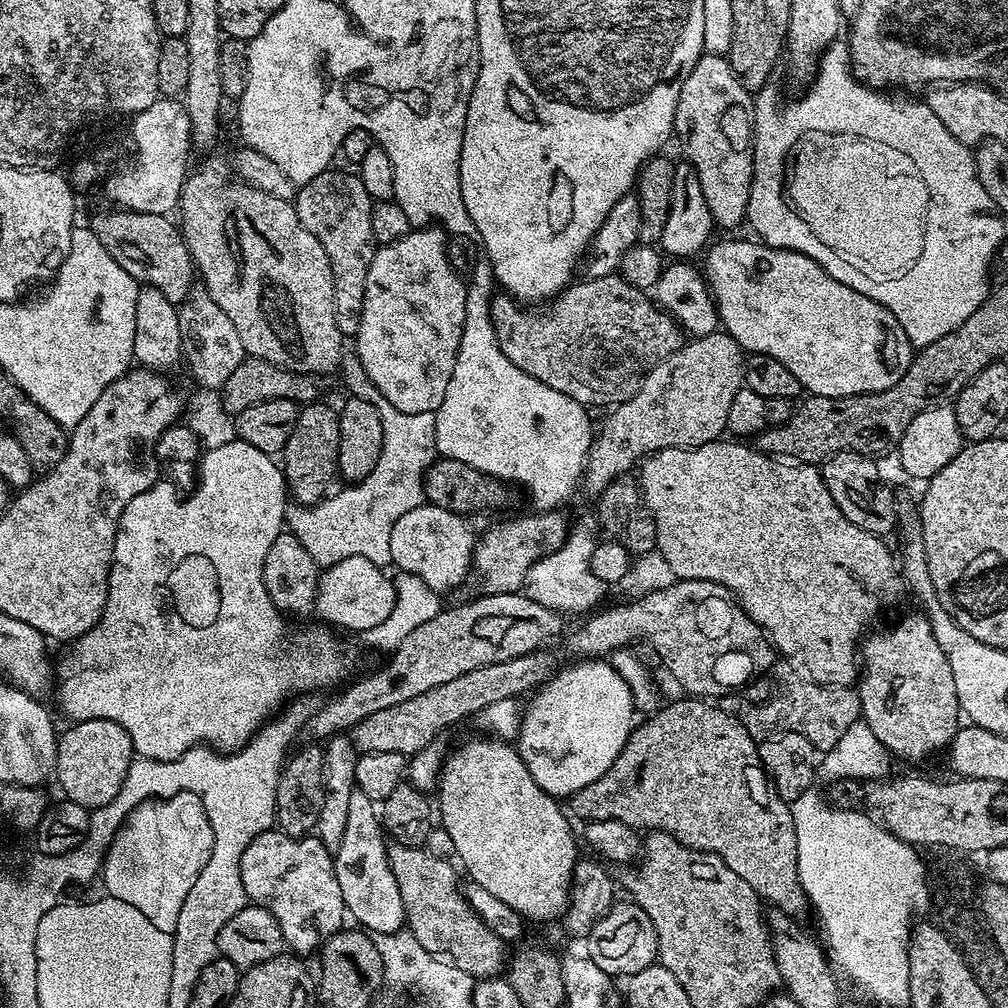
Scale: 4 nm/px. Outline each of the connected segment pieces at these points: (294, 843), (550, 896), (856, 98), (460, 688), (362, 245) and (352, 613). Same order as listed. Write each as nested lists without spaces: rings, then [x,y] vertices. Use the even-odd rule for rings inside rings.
[[[279,830],[258,834],[242,854],[240,877],[245,897],[274,914],[285,945],[296,954],[308,954],[308,944],[316,940],[312,936],[312,920],[324,920],[324,916],[308,912],[304,896],[342,896],[333,853],[315,834],[288,836]]]
[[[497,738],[486,739],[468,740],[461,748],[453,747],[447,753],[438,783],[439,823],[446,834],[450,834],[455,859],[462,868],[464,863],[471,882],[494,894],[529,921],[563,917],[569,905],[572,873],[578,861],[576,836],[568,825],[569,817],[566,812],[564,817],[563,810],[556,805],[559,804],[557,797],[534,782],[524,759],[511,743]]]
[[[833,42],[824,49],[811,84],[812,89],[801,100],[796,100],[793,104],[783,104],[768,86],[755,93],[756,126],[752,141],[752,189],[748,199],[747,223],[749,225],[752,223],[753,230],[760,235],[757,237],[768,247],[787,248],[789,252],[806,254],[808,258],[814,258],[814,262],[821,264],[834,278],[838,278],[838,282],[866,294],[872,300],[877,300],[883,308],[892,311],[894,318],[898,318],[898,322],[906,330],[908,341],[912,344],[913,349],[924,348],[936,339],[942,338],[943,335],[950,334],[982,306],[990,293],[990,285],[988,286],[984,281],[984,275],[987,274],[988,267],[991,266],[992,259],[995,258],[996,251],[999,250],[1000,243],[1004,240],[1004,224],[999,220],[1001,217],[997,215],[997,206],[990,198],[990,194],[986,194],[986,190],[982,190],[982,182],[978,182],[973,149],[969,145],[960,144],[958,138],[954,138],[954,134],[950,134],[950,130],[946,130],[946,126],[942,126],[941,120],[935,116],[934,110],[930,110],[928,103],[920,101],[919,104],[916,100],[898,100],[894,97],[896,95],[884,90],[869,88],[867,84],[858,80],[852,72],[847,43]],[[784,168],[792,168],[795,172],[805,170],[807,172],[845,172],[855,176],[859,172],[872,172],[872,200],[868,200],[868,192],[864,192],[864,196],[857,196],[860,200],[860,208],[816,208],[818,236],[812,236],[812,232],[808,232],[808,228],[804,228],[804,224],[800,224],[800,220],[796,220],[796,216],[788,216],[788,220],[784,220],[784,212],[788,212],[788,208],[784,208],[784,204],[780,204],[780,188],[760,188],[760,176],[764,176],[764,172],[781,172]],[[852,268],[856,272],[861,272],[868,280],[860,280],[859,274],[852,272]]]
[[[545,646],[537,652],[522,654],[506,662],[478,666],[478,670],[470,670],[470,674],[461,674],[450,682],[442,682],[442,686],[434,686],[434,690],[418,694],[418,698],[406,698],[406,702],[398,702],[398,706],[386,706],[386,710],[378,710],[375,714],[370,714],[370,718],[362,718],[362,722],[351,729],[352,745],[360,754],[385,752],[409,758],[436,740],[443,728],[448,728],[467,716],[468,719],[475,717],[477,712],[491,703],[523,697],[523,692],[531,693],[551,680],[562,667],[559,654],[551,652],[552,650]]]
[[[329,170],[299,185],[294,203],[302,226],[322,242],[326,258],[330,258],[334,278],[334,322],[338,322],[338,330],[345,338],[355,337],[358,326],[362,326],[366,274],[370,274],[370,262],[378,247],[374,229],[370,227],[374,201],[366,194],[366,186],[362,186],[359,175]]]
[[[364,557],[343,558],[325,567],[316,591],[315,615],[321,616],[324,619],[321,621],[327,625],[345,628],[356,634],[374,630],[374,626],[382,626],[382,622],[390,618],[390,610],[394,610],[396,601],[396,589],[389,581],[388,584],[384,581],[384,573],[383,567]]]

